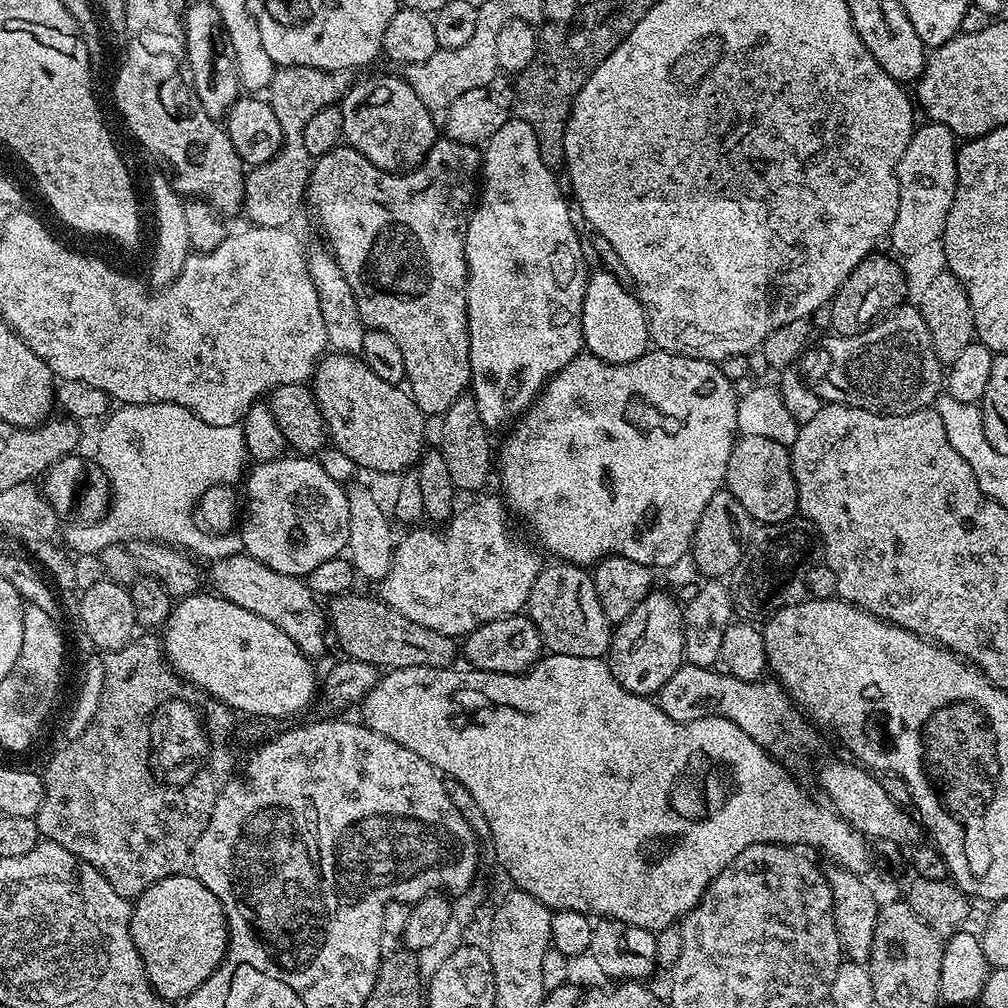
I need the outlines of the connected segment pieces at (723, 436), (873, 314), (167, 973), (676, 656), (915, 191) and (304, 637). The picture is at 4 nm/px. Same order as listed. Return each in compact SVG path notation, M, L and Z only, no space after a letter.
M584 350L566 367L558 370L544 385L544 391L536 397L536 402L507 429L508 437L505 438L504 445L501 448L499 445L498 448L498 476L500 472L501 488L499 491L507 507L515 515L517 512L532 527L537 540L535 543L545 553L548 551L552 558L563 558L569 564L581 566L595 565L605 556L625 556L634 562L642 562L650 569L667 570L674 566L674 562L678 562L678 558L682 558L682 554L689 552L692 535L696 533L702 510L706 510L706 502L710 502L710 498L714 498L714 494L724 488L726 462L730 462L730 450L738 439L738 397L732 389L733 381L730 376L720 368L723 367L719 363L710 360L699 360L659 350L647 350L640 357L625 364L611 364Z
M873 254L867 256L846 282L836 291L830 301L832 308L831 331L837 336L853 336L872 327L878 320L884 319L893 308L905 303L904 272L888 256Z
M181 874L170 878L162 878L158 882L151 884L141 896L135 897L132 904L132 937L134 938L134 946L144 963L148 981L151 982L154 991L167 1000L183 1002L189 994L194 990L198 990L198 986L202 986L202 982L206 982L206 978L210 978L210 974L214 974L220 968L224 955L228 953L228 919L222 910L222 902L218 902L218 898L214 898L214 894L210 894L210 890L206 890L206 886L202 886L202 882L197 876Z
M653 590L649 592L638 606L634 606L630 618L626 618L621 624L615 625L612 633L612 645L608 648L606 657L608 669L618 678L618 682L630 694L639 696L655 697L666 686L666 681L674 675L674 670L678 670L680 665L685 663L683 652L683 614L681 605L675 595L667 596L664 592Z
M924 122L913 131L896 173L899 182L898 213L888 235L888 242L900 254L913 257L927 244L939 241L957 188L958 142L952 131L941 123Z
M247 554L213 560L209 568L212 568L208 572L212 579L211 591L220 599L234 602L234 606L242 606L242 610L266 618L266 622L274 622L274 626L278 626L304 656L317 658L323 654L324 632L326 636L330 625L321 601L301 577L270 570L270 566Z

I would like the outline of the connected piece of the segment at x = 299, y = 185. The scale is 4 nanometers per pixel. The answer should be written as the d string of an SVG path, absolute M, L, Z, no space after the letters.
M290 66L289 68L280 68L273 74L272 80L268 83L266 89L266 99L268 105L274 110L274 115L278 118L278 126L282 126L284 137L278 154L274 154L274 158L270 158L270 162L257 164L247 169L244 177L244 206L242 212L243 215L248 215L247 223L249 225L257 228L288 228L291 225L290 222L295 218L300 204L302 208L305 203L308 179L312 176L314 163L313 156L302 150L300 142L302 130L306 126L306 122L310 122L310 118L314 118L314 114L318 114L318 110L339 102L353 83L354 76L349 70L334 70L331 72L330 70L318 70L314 66Z

